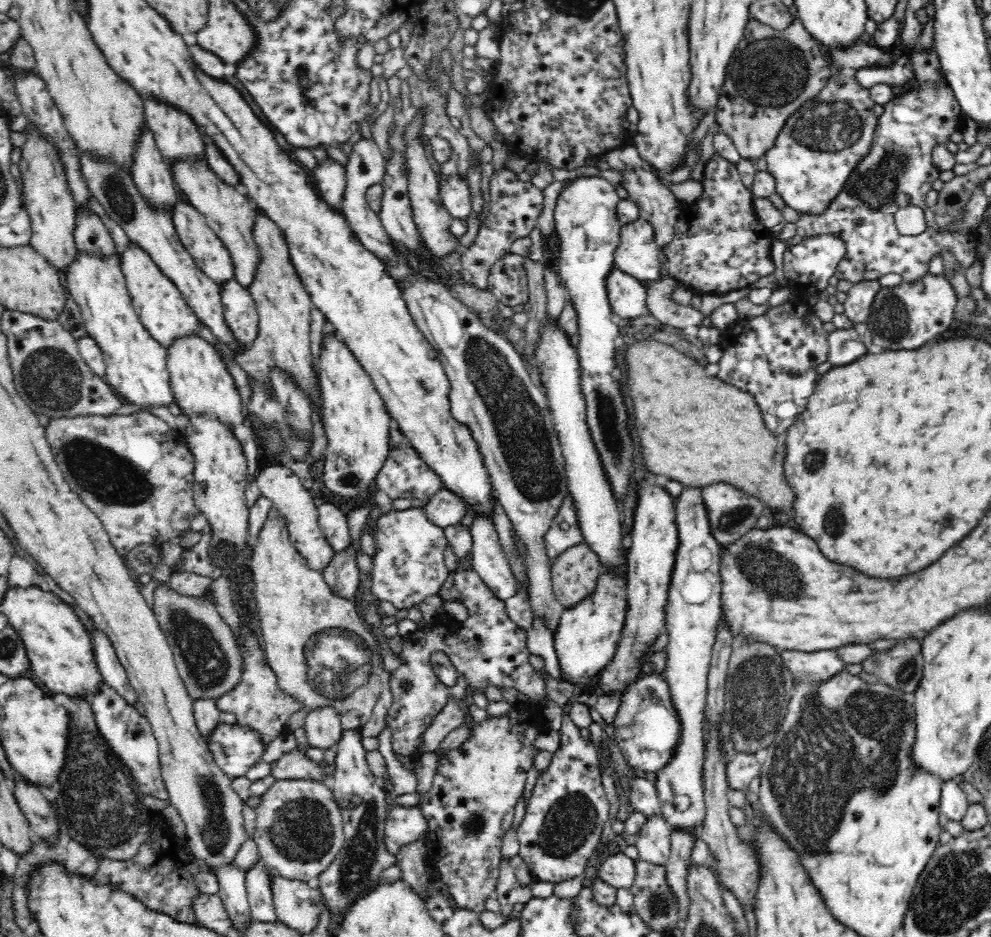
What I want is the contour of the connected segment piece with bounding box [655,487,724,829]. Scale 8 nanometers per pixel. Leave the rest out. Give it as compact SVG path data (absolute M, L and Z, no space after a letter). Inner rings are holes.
M685 487L682 496L675 501L675 507L680 546L667 606L669 643L665 673L683 724L683 733L675 757L670 765L657 773L655 783L663 816L670 828L688 829L700 826L704 818L702 722L707 704L710 658L719 621L723 616L724 592L720 573L721 548L710 535L700 489Z

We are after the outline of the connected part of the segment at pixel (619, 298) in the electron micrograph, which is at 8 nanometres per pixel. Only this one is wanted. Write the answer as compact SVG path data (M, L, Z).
M615 268L608 277L607 289L618 318L634 320L645 316L648 310L647 292L642 281Z

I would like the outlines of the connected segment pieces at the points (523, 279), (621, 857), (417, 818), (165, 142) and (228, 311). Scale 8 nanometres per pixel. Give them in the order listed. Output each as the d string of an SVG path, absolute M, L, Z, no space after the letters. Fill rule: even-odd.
M514 253L503 256L492 267L487 284L506 306L513 307L529 300L529 278L526 267L526 258Z
M624 853L612 855L603 860L597 870L597 878L609 884L616 890L631 890L635 885L637 875L637 859Z
M392 803L385 824L386 844L393 853L400 844L422 838L428 829L427 818L419 804Z
M156 96L143 97L143 113L168 161L178 156L203 154L205 134L191 114Z
M236 279L223 284L221 303L224 325L233 343L232 350L228 352L236 355L250 352L259 333L259 314L248 287Z

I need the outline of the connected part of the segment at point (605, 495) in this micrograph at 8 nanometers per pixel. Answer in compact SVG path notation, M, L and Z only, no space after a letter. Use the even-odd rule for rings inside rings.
M546 325L542 340L536 354L537 365L543 364L545 373L545 396L549 400L549 407L556 423L563 455L567 464L569 493L574 497L574 504L578 511L579 523L584 540L592 550L600 556L601 564L618 565L621 562L622 531L620 531L620 512L616 501L612 497L610 485L604 477L598 453L588 437L588 427L584 421L584 397L580 393L580 367L574 346L569 338L558 329L557 325Z

